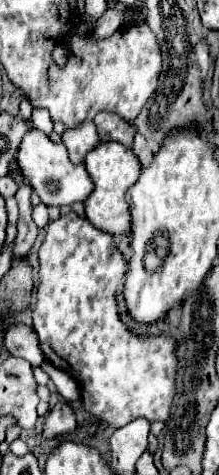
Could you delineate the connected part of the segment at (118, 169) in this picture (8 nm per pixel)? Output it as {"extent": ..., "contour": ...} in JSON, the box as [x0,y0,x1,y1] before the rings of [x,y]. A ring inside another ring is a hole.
{"extent":[85,141,141,235],"contour":[[[101,141],[99,147],[93,147],[85,157],[87,171],[95,183],[93,193],[85,199],[85,213],[87,219],[101,231],[107,231],[111,235],[129,235],[131,231],[131,213],[129,205],[125,201],[125,193],[131,185],[137,183],[141,173],[141,163],[133,155],[131,149],[123,147],[117,141]]]}

